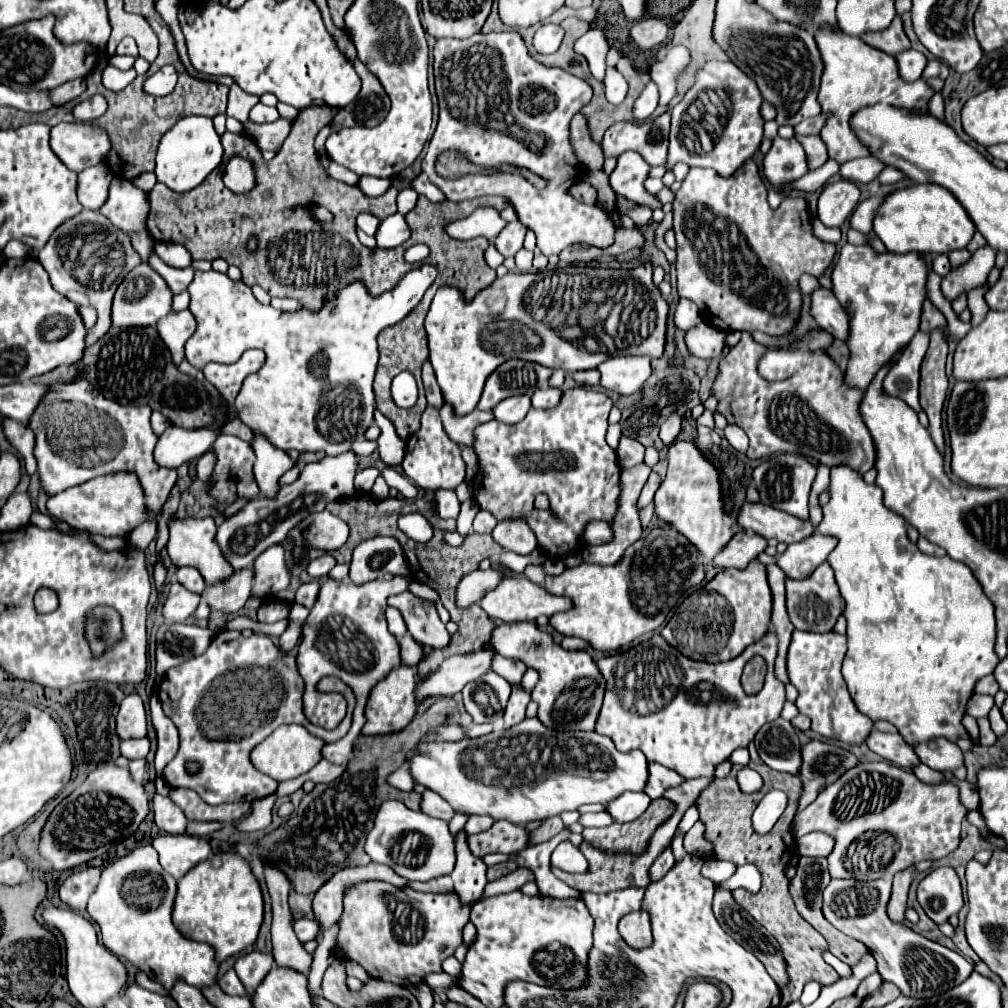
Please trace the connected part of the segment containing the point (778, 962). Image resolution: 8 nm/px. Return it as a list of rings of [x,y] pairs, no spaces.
[[[759,953],[759,959],[765,965],[765,969],[769,971],[769,975],[775,979],[775,983],[779,987],[789,985],[789,975],[787,975],[785,959],[783,957],[769,957],[769,955],[773,955],[773,953]]]

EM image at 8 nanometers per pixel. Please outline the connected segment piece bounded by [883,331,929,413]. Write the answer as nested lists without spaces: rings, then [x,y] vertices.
[[[919,331],[905,347],[901,359],[889,369],[883,385],[885,391],[893,397],[903,399],[913,411],[921,411],[919,407],[919,367],[929,349],[929,335]]]

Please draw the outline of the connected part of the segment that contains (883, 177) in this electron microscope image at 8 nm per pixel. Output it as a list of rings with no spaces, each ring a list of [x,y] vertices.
[[[887,167],[879,177],[877,177],[880,184],[896,184],[903,179],[903,173],[893,169],[893,167]]]

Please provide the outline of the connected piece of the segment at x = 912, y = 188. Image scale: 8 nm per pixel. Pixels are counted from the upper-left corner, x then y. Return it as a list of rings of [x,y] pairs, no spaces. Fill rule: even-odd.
[[[913,183],[907,189],[891,193],[877,209],[873,229],[891,253],[949,253],[955,249],[965,249],[977,231],[975,223],[953,193],[933,183]]]

